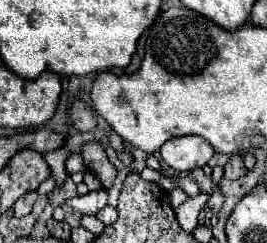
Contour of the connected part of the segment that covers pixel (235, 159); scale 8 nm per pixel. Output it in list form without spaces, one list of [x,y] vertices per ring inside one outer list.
[[[233,154],[229,158],[229,162],[225,164],[225,178],[229,180],[235,180],[235,178],[241,178],[247,174],[247,168],[243,164],[243,156],[241,154]]]

